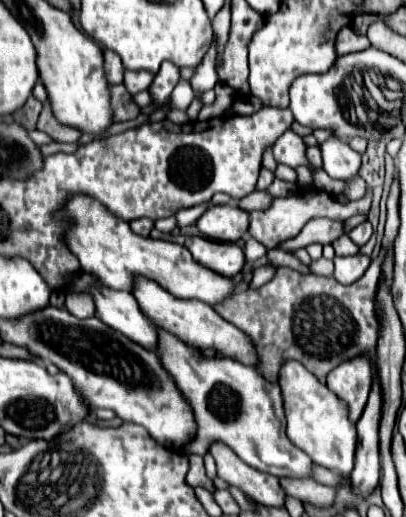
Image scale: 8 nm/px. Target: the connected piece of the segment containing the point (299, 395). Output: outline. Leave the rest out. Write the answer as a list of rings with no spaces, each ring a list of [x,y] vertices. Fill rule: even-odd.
[[[294,360],[282,364],[278,384],[282,388],[288,422],[286,432],[290,440],[300,450],[304,450],[314,460],[314,464],[348,476],[354,468],[356,426],[346,416],[346,404],[342,404],[342,400],[338,400],[338,396],[330,392],[326,384],[322,384],[316,376],[312,376],[312,372]]]

